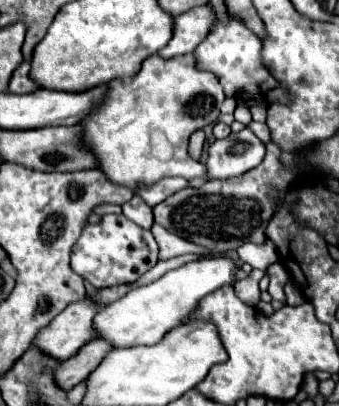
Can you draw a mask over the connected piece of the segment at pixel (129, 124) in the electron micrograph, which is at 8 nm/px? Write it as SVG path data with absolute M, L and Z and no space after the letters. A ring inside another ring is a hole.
M154 54L142 62L142 68L138 74L110 82L106 102L100 108L96 108L90 118L82 122L84 136L86 136L84 142L90 144L90 150L98 158L98 164L104 170L104 174L116 184L130 186L134 192L140 184L150 186L164 176L182 176L186 180L196 176L202 178L206 167L188 156L188 138L194 130L200 130L206 124L212 124L218 120L224 98L226 94L220 86L218 76L214 76L212 72L200 70L196 66L194 54L174 56L170 60Z

